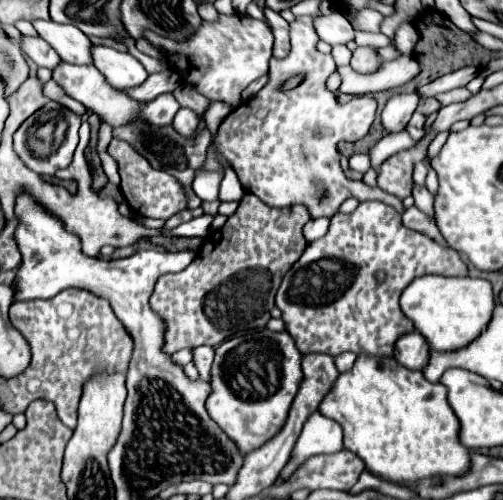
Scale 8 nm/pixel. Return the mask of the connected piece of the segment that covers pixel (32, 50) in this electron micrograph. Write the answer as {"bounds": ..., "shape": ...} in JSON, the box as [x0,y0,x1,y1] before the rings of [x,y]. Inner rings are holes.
{"bounds":[20,36,60,68],"shape":[[[20,36],[20,48],[38,66],[54,68],[60,62],[60,56],[54,52],[54,48],[40,36]]]}

